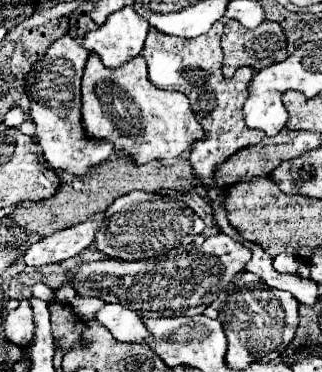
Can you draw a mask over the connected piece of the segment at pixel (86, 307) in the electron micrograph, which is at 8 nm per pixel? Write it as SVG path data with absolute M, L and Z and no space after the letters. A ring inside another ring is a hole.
M76 295L74 301L70 303L70 307L72 307L72 311L76 311L76 315L80 315L80 319L88 321L88 319L94 319L94 315L102 307L106 307L106 303L102 299L84 299L84 297Z

